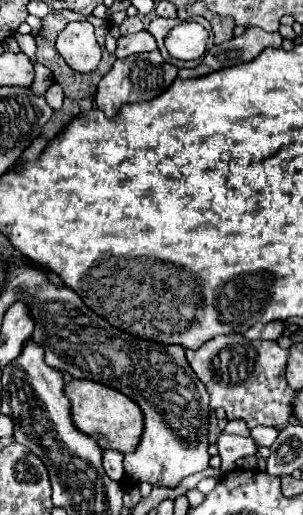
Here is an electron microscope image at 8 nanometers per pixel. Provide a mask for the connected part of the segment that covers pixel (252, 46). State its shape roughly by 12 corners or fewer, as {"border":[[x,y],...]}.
{"border":[[263,28],[213,46],[197,68],[179,78],[199,78],[215,70],[251,62],[283,36]]}

